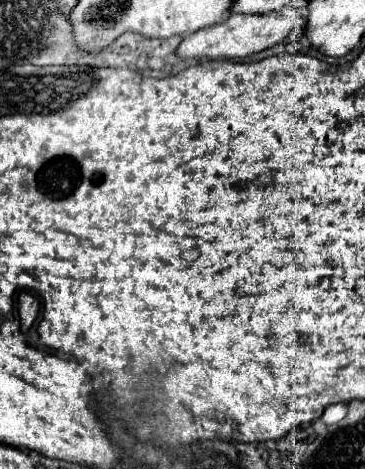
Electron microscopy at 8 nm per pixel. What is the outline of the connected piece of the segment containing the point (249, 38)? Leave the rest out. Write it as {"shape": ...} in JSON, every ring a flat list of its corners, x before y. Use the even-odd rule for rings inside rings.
{"shape":[[283,7,279,11,271,11,265,15,233,13,229,19,225,19,221,23,215,23,211,27,205,27,205,29,199,29,197,33,187,35,181,41,181,45,177,47,177,57,181,57,181,59,191,59,191,57,209,57,209,59,247,57,247,55,253,55,253,53,263,51,267,47,273,47,275,43,289,37,293,31,297,33,297,37,301,37,303,27,305,27,303,13,297,9,291,9,291,7]]}

